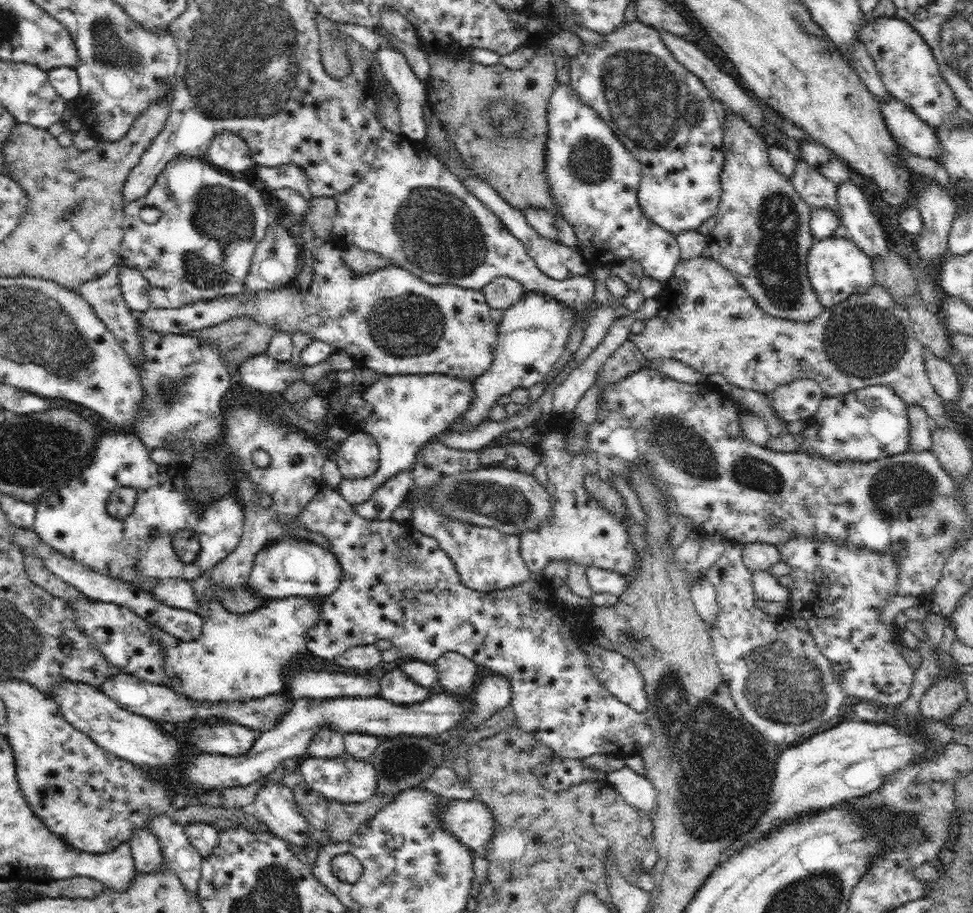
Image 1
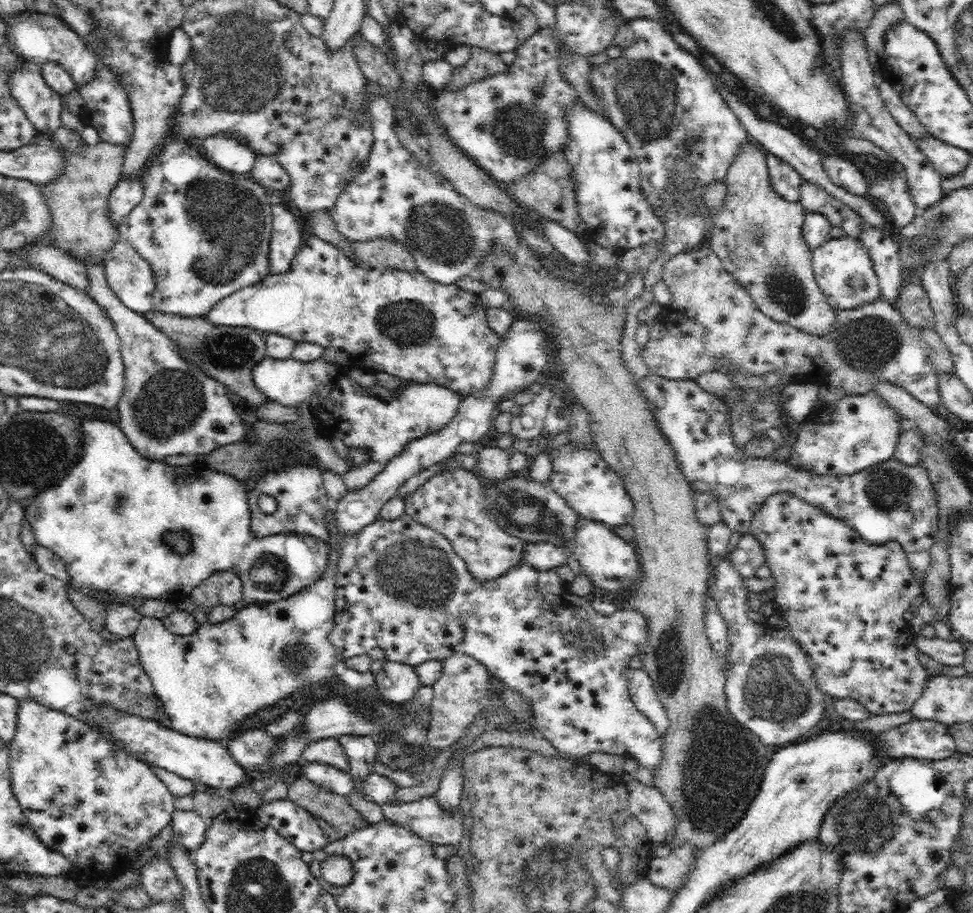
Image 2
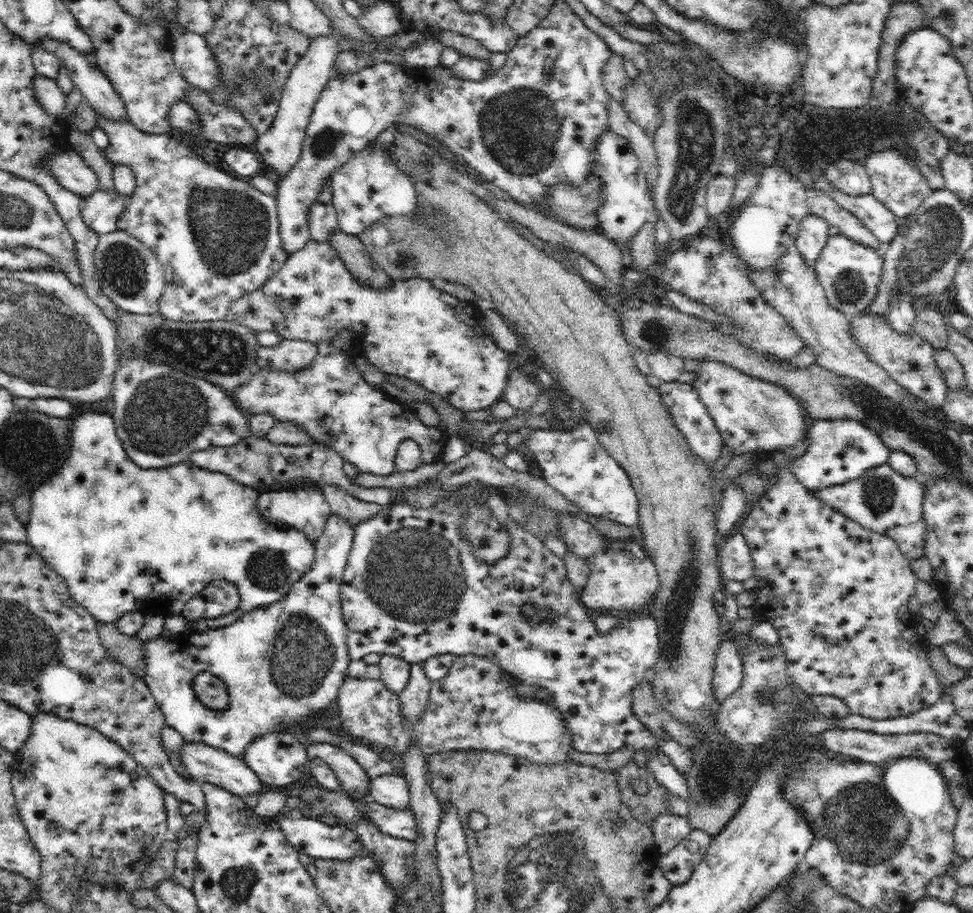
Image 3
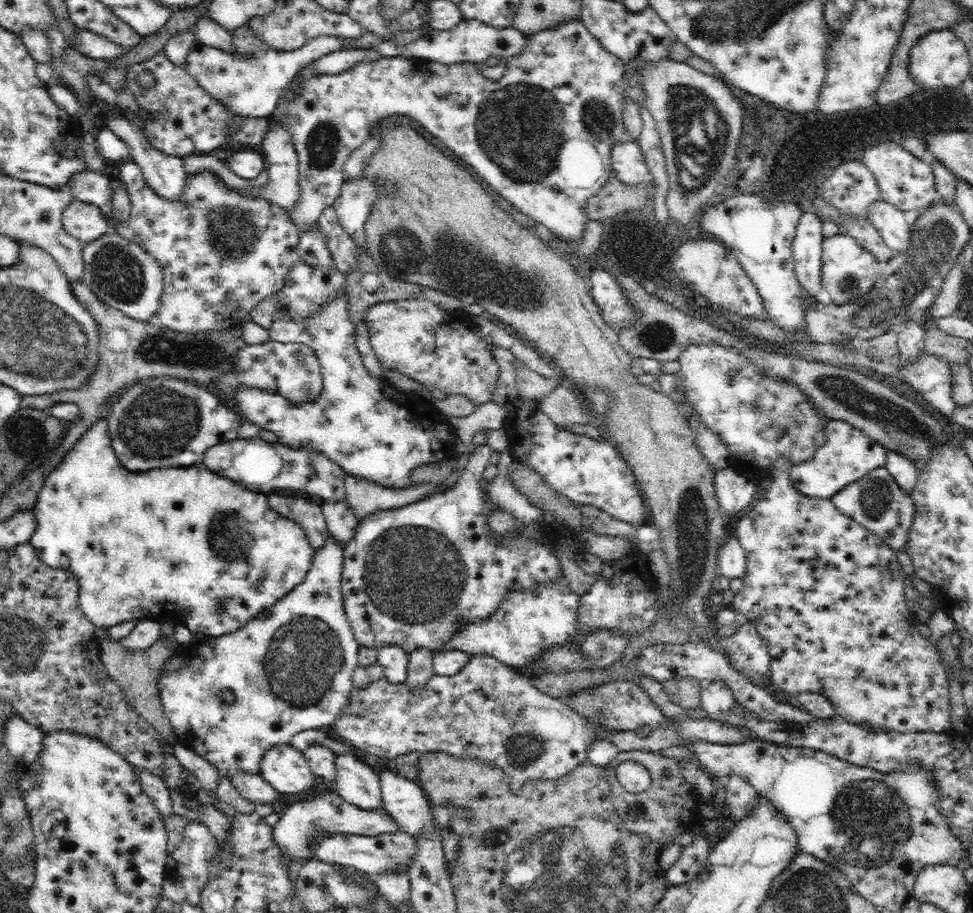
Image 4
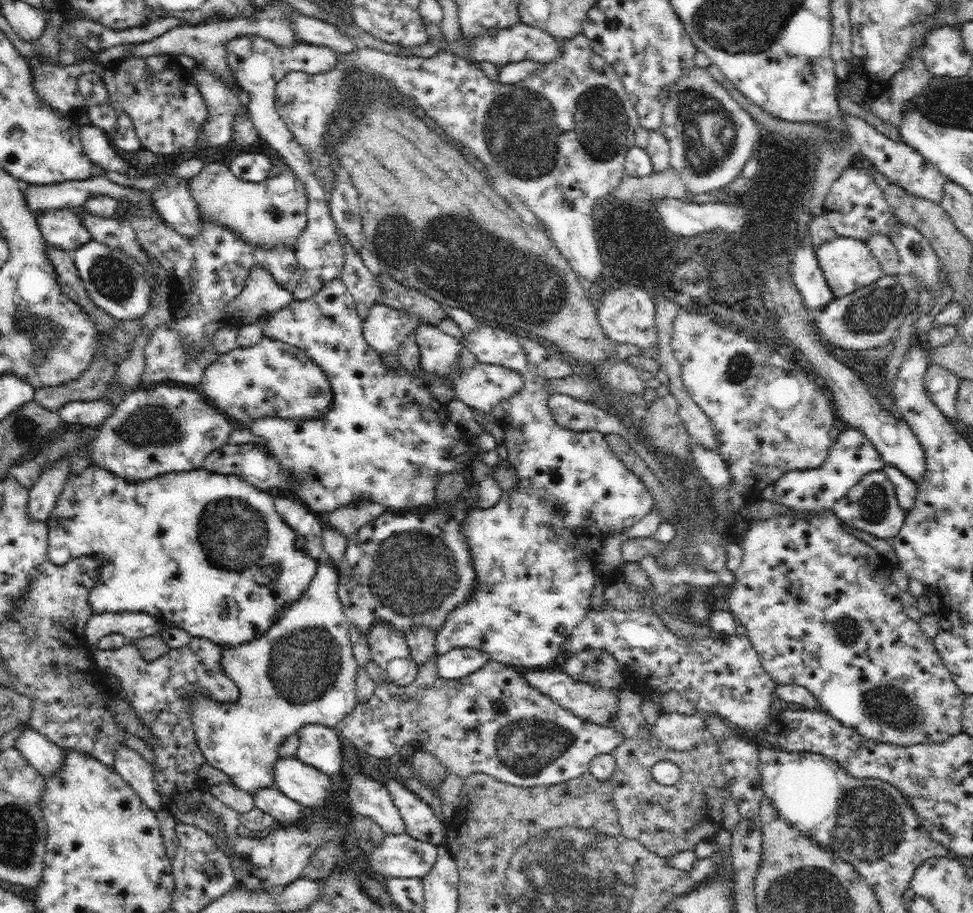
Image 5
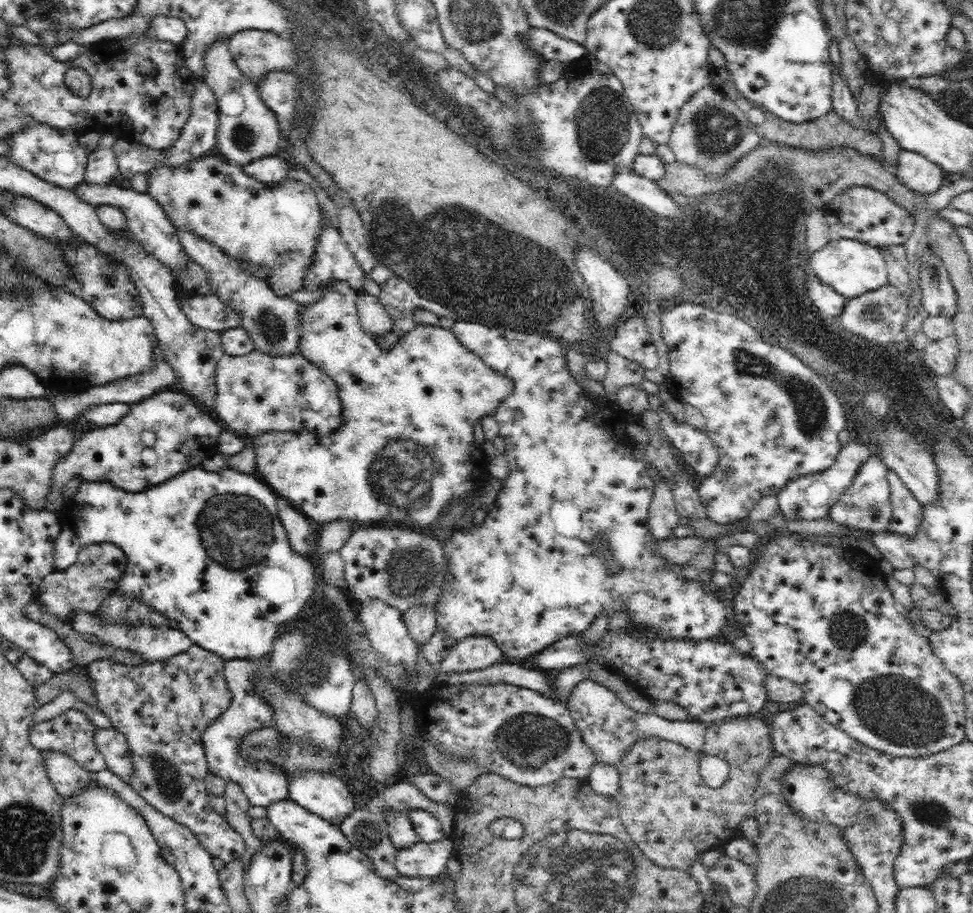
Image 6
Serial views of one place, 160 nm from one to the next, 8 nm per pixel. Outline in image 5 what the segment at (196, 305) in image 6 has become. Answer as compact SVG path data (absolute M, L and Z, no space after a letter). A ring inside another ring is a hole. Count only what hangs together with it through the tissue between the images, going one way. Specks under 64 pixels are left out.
M255 267L250 271L247 282L243 286L243 292L232 303L226 304L226 313L232 315L232 323L237 325L248 324L258 321L260 316L266 312L275 313L284 306L288 306L293 300L292 289L278 285L268 271Z

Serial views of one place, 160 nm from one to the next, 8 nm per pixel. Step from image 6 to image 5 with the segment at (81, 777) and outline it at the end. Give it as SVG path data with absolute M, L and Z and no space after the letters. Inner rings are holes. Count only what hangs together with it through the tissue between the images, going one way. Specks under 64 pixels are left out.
M26 728L14 745L23 753L24 758L45 779L60 772L64 766L65 752L54 742L48 741L40 732Z

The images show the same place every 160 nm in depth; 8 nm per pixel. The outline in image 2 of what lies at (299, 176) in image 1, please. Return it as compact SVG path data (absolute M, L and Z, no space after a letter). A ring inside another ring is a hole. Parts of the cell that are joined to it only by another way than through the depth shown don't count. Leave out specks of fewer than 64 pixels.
M256 154L251 176L259 185L271 192L286 194L291 186L290 175L278 159L266 154Z

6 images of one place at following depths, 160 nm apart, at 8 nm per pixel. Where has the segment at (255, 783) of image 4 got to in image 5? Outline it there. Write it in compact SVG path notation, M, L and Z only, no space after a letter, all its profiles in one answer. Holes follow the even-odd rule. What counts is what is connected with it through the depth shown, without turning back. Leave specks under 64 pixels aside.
M272 784L272 787L260 788L253 797L256 808L274 817L275 826L299 825L304 818L303 806L288 798L276 784Z

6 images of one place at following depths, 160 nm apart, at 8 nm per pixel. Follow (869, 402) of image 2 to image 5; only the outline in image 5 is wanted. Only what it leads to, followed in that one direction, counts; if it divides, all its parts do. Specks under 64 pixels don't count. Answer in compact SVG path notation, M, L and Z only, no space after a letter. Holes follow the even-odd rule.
M847 425L833 441L826 460L818 468L793 470L783 474L773 484L775 490L773 498L794 512L830 510L839 498L846 496L850 488L860 482L862 476L866 476L868 472L883 470L884 465L872 441L860 429Z

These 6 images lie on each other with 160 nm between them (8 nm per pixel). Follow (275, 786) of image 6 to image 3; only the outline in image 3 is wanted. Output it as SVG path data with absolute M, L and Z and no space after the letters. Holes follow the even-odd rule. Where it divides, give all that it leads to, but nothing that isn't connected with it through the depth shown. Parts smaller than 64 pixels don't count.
M331 515L324 532L313 541L312 566L279 601L255 608L222 628L207 629L201 633L186 632L181 637L168 639L160 635L141 643L145 658L145 683L164 714L167 726L176 729L186 744L208 744L243 758L246 748L260 736L300 729L303 722L337 702L340 687L349 676L347 670L352 662L345 639L348 629L343 619L339 588L353 544L354 530L348 519ZM204 671L211 672L226 685L230 698L227 708L210 711L198 700L193 680Z

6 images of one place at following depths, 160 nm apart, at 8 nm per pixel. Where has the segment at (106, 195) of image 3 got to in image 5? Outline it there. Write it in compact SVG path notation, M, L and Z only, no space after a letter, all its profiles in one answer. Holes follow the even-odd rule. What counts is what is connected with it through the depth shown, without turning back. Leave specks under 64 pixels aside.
M58 208L58 210L34 214L41 234L47 243L70 251L76 250L93 240L76 209Z

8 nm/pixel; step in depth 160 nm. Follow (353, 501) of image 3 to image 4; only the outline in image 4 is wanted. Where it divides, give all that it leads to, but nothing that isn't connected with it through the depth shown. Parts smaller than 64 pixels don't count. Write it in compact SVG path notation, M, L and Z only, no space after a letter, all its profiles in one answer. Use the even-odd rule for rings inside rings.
M322 500L320 506L326 519L329 536L336 539L342 547L347 545L361 520L356 518L344 500L338 502Z

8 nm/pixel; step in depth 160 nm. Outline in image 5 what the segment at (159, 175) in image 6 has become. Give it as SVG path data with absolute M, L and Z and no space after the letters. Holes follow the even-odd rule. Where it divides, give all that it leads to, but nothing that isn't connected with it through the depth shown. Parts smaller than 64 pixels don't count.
M208 160L200 174L188 179L188 189L198 204L202 223L208 220L219 222L257 248L270 250L276 245L286 245L295 251L296 240L307 228L307 192L303 182L286 164L276 177L252 183L234 177L228 165Z

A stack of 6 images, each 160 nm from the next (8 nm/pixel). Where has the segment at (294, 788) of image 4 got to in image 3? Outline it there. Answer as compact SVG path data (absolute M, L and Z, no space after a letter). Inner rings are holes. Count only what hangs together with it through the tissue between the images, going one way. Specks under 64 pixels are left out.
M274 732L274 734L260 736L258 740L254 740L246 748L243 759L246 765L256 773L262 784L267 788L284 788L290 786L304 776L305 764L309 761L307 745L302 745L292 732Z

